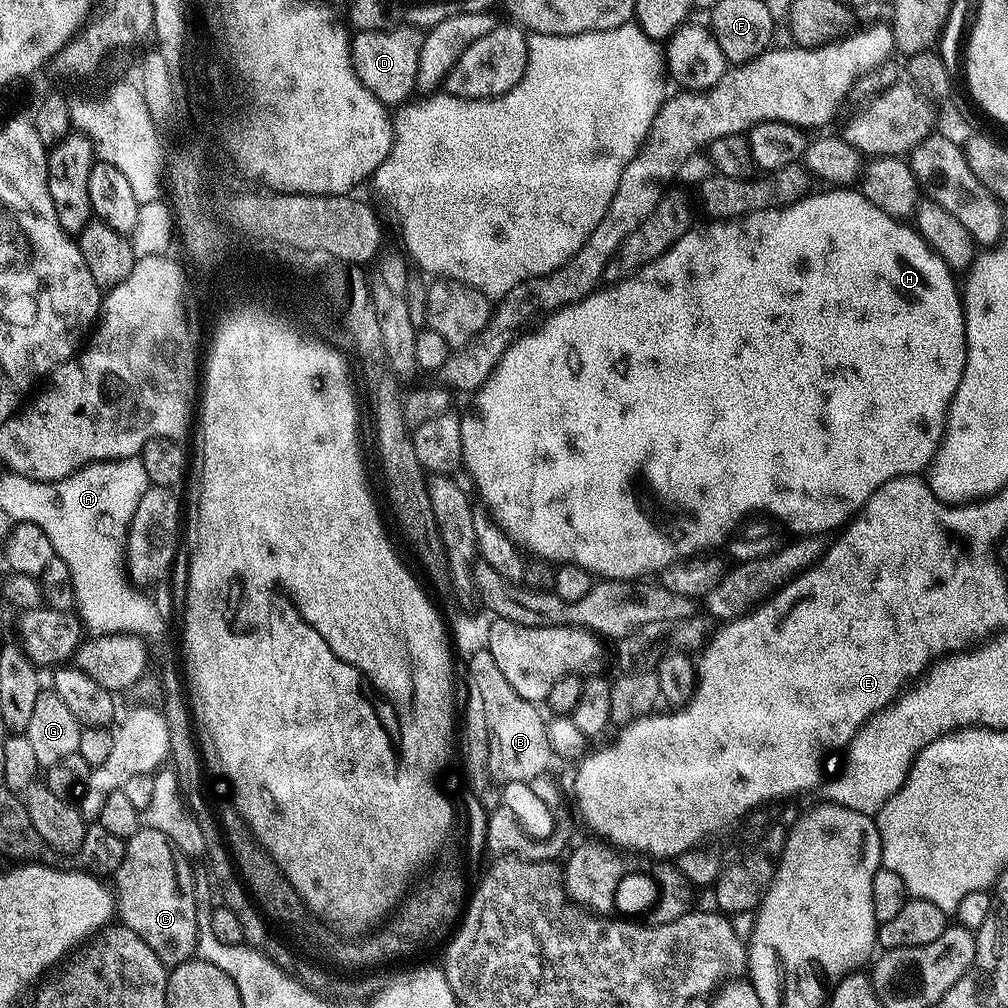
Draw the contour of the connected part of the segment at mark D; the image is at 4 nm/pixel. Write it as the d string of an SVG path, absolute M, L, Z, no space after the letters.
M389 28L379 32L356 32L350 40L352 69L357 78L386 106L400 106L416 92L418 54L422 54L424 32L419 28Z

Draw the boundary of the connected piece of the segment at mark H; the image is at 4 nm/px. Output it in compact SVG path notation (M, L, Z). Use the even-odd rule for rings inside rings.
M836 186L836 187L833 187L833 188L832 188L832 189L831 189L831 190L824 190L824 191L828 191L828 192L819 192L819 190L816 190L816 191L813 191L813 192L812 192L812 193L811 193L811 194L809 194L809 195L807 195L807 196L805 196L805 197L804 197L804 199L802 199L802 200L799 200L799 201L798 201L798 202L794 202L794 203L793 203L793 204L785 204L785 205L783 205L783 206L773 206L773 207L770 207L770 208L767 208L767 209L766 209L766 210L758 210L758 211L757 211L757 212L750 212L750 213L748 213L748 214L747 214L747 215L746 215L746 226L748 226L748 240L750 240L750 322L734 322L734 338L732 338L732 336L728 336L728 312L718 312L718 336L712 336L712 338L696 338L696 310L694 310L694 308L692 308L692 306L690 306L690 304L688 304L688 302L686 302L686 300L684 300L684 286L682 286L682 284L680 284L680 282L678 282L678 280L676 280L676 278L674 278L674 276L672 276L672 274L670 274L670 272L668 272L668 270L666 270L666 268L664 268L664 266L662 266L662 257L661 257L661 256L660 256L660 257L658 257L658 258L657 258L657 259L656 259L656 260L651 260L651 261L650 261L650 262L649 262L649 263L648 263L648 264L641 264L641 265L640 265L640 268L639 268L639 269L638 269L638 271L636 271L636 273L635 273L635 274L628 274L628 275L625 275L625 276L624 276L624 277L623 277L623 278L620 278L620 279L617 279L617 280L620 280L620 281L618 281L618 282L617 282L617 284L612 284L612 285L610 285L610 286L609 286L609 288L607 288L607 286L601 286L601 287L599 287L599 288L597 288L597 289L596 289L596 291L595 291L595 292L591 292L591 294L590 294L590 295L588 295L588 296L583 296L583 298L582 298L582 299L581 299L581 300L579 300L579 301L578 301L578 302L574 302L574 303L573 303L573 304L567 304L567 305L565 305L565 307L564 307L564 308L558 308L558 309L556 309L556 311L554 311L554 312L549 312L549 313L547 313L547 315L545 315L545 316L544 316L544 317L543 317L543 319L541 319L541 320L540 320L540 321L539 321L539 323L537 323L537 324L536 324L536 325L535 325L535 327L533 327L533 328L532 328L532 329L531 329L531 330L528 330L528 331L532 331L532 330L533 330L533 332L528 332L528 331L525 331L525 332L524 332L524 333L523 333L523 334L520 334L520 335L517 335L517 337L516 337L516 339L515 339L515 340L513 340L513 341L512 341L512 345L511 345L511 346L509 346L509 348L507 348L507 349L506 349L506 351L504 351L504 356L503 356L503 357L501 357L501 359L500 359L500 361L498 361L498 362L497 362L497 363L496 363L496 368L495 368L495 369L493 369L493 371L492 371L492 373L491 373L491 374L490 374L490 375L488 375L488 377L487 377L487 378L486 378L486 382L485 382L485 383L484 383L484 385L483 385L483 386L482 386L482 387L480 387L480 391L479 391L479 392L477 392L477 393L475 393L475 396L474 396L474 400L476 400L476 405L474 405L474 406L473 406L473 408L472 408L472 412L468 412L468 413L466 413L466 414L465 414L465 413L463 413L463 415L461 415L461 416L460 416L460 433L461 433L461 434L462 434L462 454L463 454L463 455L464 455L464 458L463 458L463 461L462 461L462 464L463 464L463 467L464 467L464 468L465 468L465 469L466 469L466 468L467 468L467 467L468 467L468 472L469 472L469 474L470 474L470 475L472 475L472 484L473 484L473 486L474 486L474 487L476 487L476 492L477 492L477 494L478 494L478 495L480 495L480 496L481 496L481 498L482 498L482 499L484 499L484 501L482 501L482 504L483 504L483 507L484 507L484 508L485 508L485 509L488 509L488 510L490 510L490 515L491 515L491 517L492 517L492 519L493 519L493 520L495 520L495 521L496 521L496 523L497 523L497 524L499 524L499 525L500 525L500 528L501 528L501 530L503 530L503 531L504 531L504 533L505 533L505 534L506 534L506 535L508 535L508 537L509 537L509 539L511 539L511 540L512 540L512 541L513 541L513 543L515 543L515 544L516 544L516 547L517 547L517 548L519 548L519 549L521 549L521 550L523 550L523 551L524 551L524 552L525 552L525 553L527 553L527 555L528 555L528 552L529 552L529 554L530 554L530 555L529 555L529 557L532 557L532 558L539 558L539 559L541 559L541 560L543 560L543 561L545 561L545 562L559 562L559 563L560 563L560 564L578 564L578 565L580 565L580 567L581 567L581 568L585 568L585 569L586 569L586 570L587 570L587 571L588 571L588 572L590 572L590 573L593 573L593 574L595 574L595 575L596 575L596 576L597 576L597 577L600 577L600 578L603 578L603 579L605 579L605 580L639 580L639 579L641 579L641 577L643 577L643 576L644 576L644 575L645 575L645 574L652 574L652 573L648 573L648 572L653 572L653 574L659 574L659 573L661 573L661 572L663 572L663 571L664 571L664 569L665 569L665 568L667 568L667 567L668 567L668 565L669 565L669 564L676 564L676 563L678 563L678 561L680 561L680 560L683 560L683 559L685 559L685 558L691 558L691 557L694 557L694 556L698 556L698 555L701 555L701 552L702 552L702 550L716 550L716 549L719 549L719 548L716 548L716 547L718 547L718 546L719 546L719 544L720 544L720 543L722 543L722 544L721 544L721 545L723 545L723 544L724 544L724 543L725 543L725 541L727 541L727 540L728 540L728 539L729 539L729 537L731 537L731 536L732 536L732 534L731 534L731 533L730 533L730 532L729 532L729 530L728 530L728 520L736 520L736 512L744 512L744 513L745 513L745 514L746 514L746 515L747 515L747 516L748 516L748 517L751 517L751 516L752 516L752 515L753 515L753 513L755 513L755 508L767 508L767 510L770 510L770 512L771 512L771 515L772 515L772 516L773 516L773 517L774 517L774 515L776 515L776 514L777 514L777 512L792 512L792 526L794 526L794 528L795 528L795 531L796 531L796 530L798 530L798 531L800 531L800 532L797 532L797 533L800 533L800 534L828 534L828 531L830 531L830 530L831 530L831 528L832 528L832 527L834 527L834 526L835 526L835 524L840 524L840 523L841 523L841 524L840 524L840 525L843 525L843 524L844 524L844 523L845 523L845 520L846 520L846 518L851 518L851 517L853 517L853 516L855 516L855 515L856 515L856 513L857 513L857 512L859 512L859 511L860 511L860 509L861 509L861 508L863 508L863 506L864 506L864 504L865 504L865 503L866 503L866 501L868 501L868 499L870 499L870 497L872 497L872 495L873 495L873 494L874 494L874 490L878 490L878 489L879 489L879 488L880 488L880 487L881 487L881 486L883 486L883 485L884 485L884 484L885 484L885 483L886 483L886 482L890 482L890 481L891 481L891 480L892 480L892 479L894 479L894 478L895 478L895 476L906 476L906 475L909 475L909 474L920 474L920 473L923 473L923 472L924 472L924 471L925 471L925 469L927 469L927 467L928 467L928 465L929 465L929 464L931 464L931 463L932 463L932 456L933 456L933 455L934 455L934 453L935 453L935 452L936 452L936 451L937 451L937 450L938 450L938 446L939 446L939 445L940 445L940 440L941 440L941 438L942 438L942 437L944 437L944 422L945 422L945 420L947 420L947 418L948 418L948 404L949 404L949 403L950 403L950 401L952 401L952 399L953 399L953 398L954 398L954 394L955 394L955 393L956 393L956 391L957 391L957 390L958 390L958 382L959 382L959 381L960 381L960 379L961 379L961 378L962 378L962 370L963 370L963 369L964 369L964 367L965 367L965 366L966 366L966 330L965 330L965 329L964 329L964 305L963 305L963 303L962 303L962 292L961 292L961 289L960 289L960 288L959 288L959 287L958 287L958 280L957 280L957 277L956 277L956 276L955 276L955 275L954 275L954 273L953 273L953 271L952 271L952 269L950 269L950 268L948 268L948 267L947 267L947 266L946 266L946 262L942 262L942 258L941 258L941 257L940 257L940 256L939 256L939 255L938 255L938 253L937 253L937 252L936 252L936 251L934 251L934 249L932 249L932 247L930 247L930 246L929 246L929 244L928 244L928 243L926 243L926 242L925 242L925 240L924 240L924 239L922 239L922 238L921 238L921 236L920 236L920 234L919 234L919 232L917 232L917 231L916 231L916 229L915 229L915 227L912 227L912 226L909 226L909 225L908 225L908 228L907 228L907 226L906 226L906 225L904 225L904 224L907 224L907 223L905 223L905 221L904 221L904 220L903 220L903 219L900 219L900 218L897 218L897 217L895 217L895 216L891 216L891 215L890 215L890 214L886 214L886 213L885 213L885 212L883 212L883 211L882 211L882 210L878 210L878 206L874 206L874 202L870 202L870 201L869 201L869 200L867 200L867 199L866 199L866 197L864 197L864 194L863 194L863 191L860 191L860 190L853 190L853 189L852 189L852 188L851 188L851 187L848 187L848 186ZM696 496L704 496L704 520L696 520Z

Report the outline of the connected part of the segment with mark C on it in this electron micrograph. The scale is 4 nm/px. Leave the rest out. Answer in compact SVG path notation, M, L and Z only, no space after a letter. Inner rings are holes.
M141 826L135 834L128 837L122 866L118 866L114 874L114 912L119 923L134 930L134 934L138 934L138 938L142 938L142 942L146 942L146 946L150 946L150 950L154 950L154 954L158 954L158 958L166 966L185 964L196 956L198 925L194 916L193 869L189 857L178 852L170 838L166 838L166 834Z

